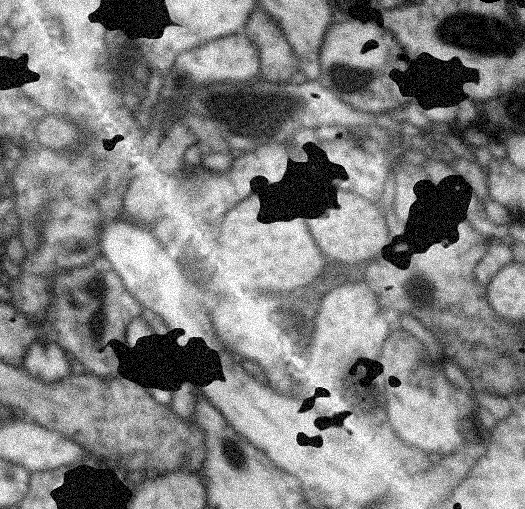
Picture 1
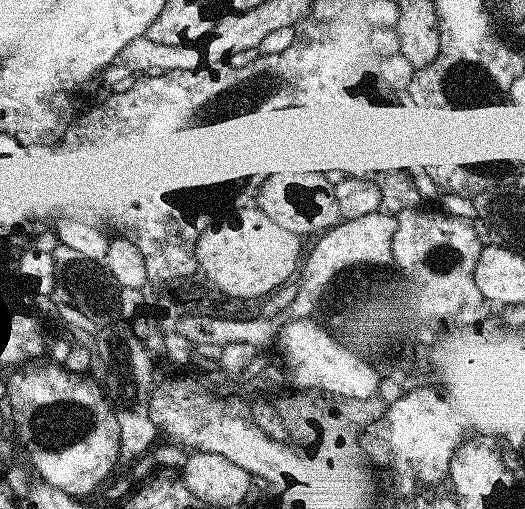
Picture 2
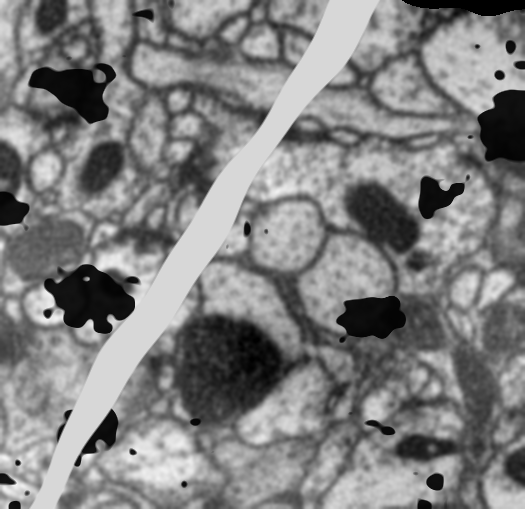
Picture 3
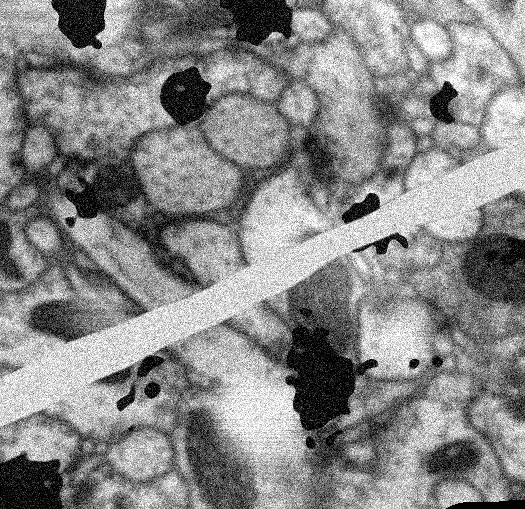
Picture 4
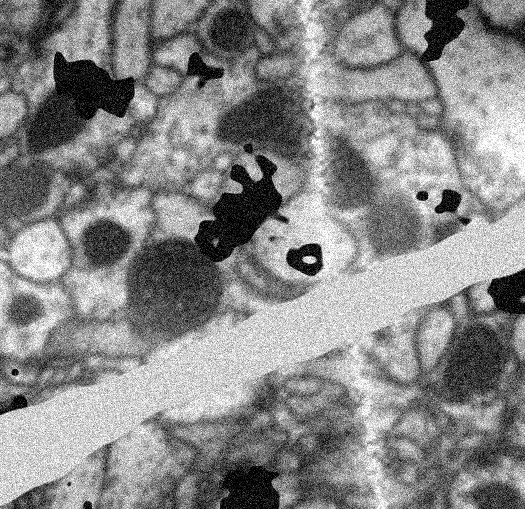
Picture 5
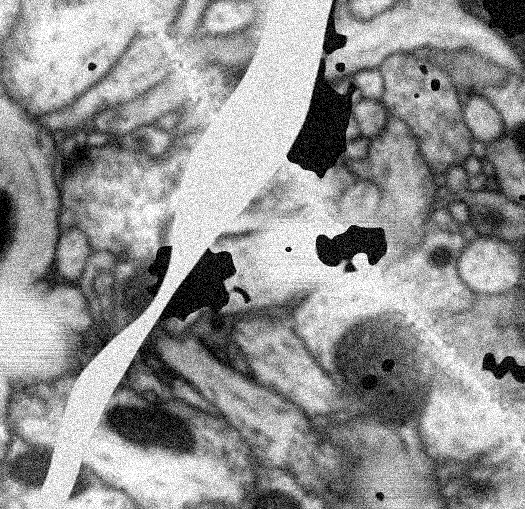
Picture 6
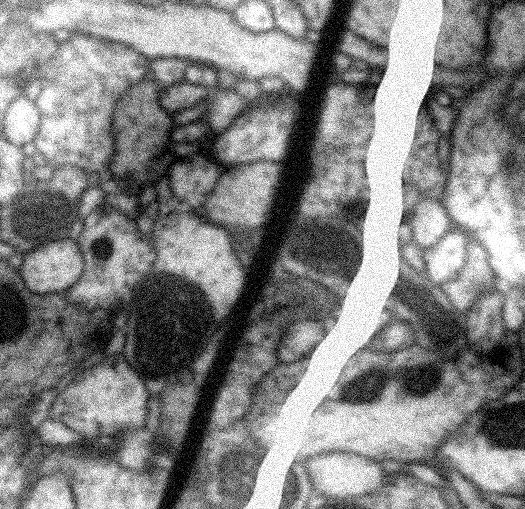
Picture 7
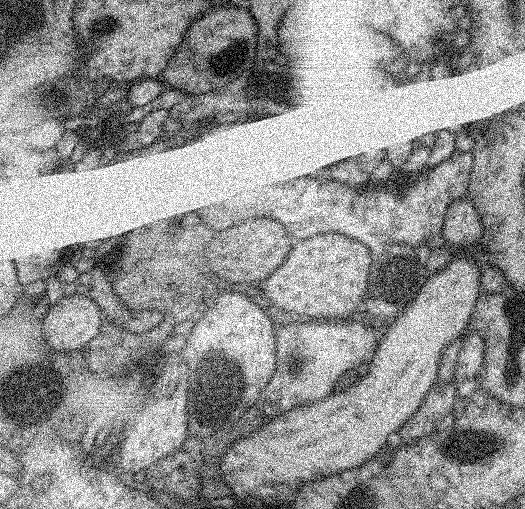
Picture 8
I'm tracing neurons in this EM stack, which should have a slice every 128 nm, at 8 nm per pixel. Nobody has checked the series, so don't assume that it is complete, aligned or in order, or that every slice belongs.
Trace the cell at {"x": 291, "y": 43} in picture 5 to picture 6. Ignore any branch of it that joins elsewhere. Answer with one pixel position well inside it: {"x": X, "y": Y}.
{"x": 233, "y": 15}

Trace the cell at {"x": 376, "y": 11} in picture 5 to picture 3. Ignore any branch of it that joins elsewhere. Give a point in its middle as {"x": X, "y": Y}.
{"x": 398, "y": 85}

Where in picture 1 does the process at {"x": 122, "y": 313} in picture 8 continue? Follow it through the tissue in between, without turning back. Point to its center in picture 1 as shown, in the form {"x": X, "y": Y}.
{"x": 499, "y": 255}

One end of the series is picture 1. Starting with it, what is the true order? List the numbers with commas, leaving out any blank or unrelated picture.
1, 8, 4, 6, 7, 3, 2, 5

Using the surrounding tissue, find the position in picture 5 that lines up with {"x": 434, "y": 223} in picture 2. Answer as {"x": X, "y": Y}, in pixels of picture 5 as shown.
{"x": 106, "y": 202}

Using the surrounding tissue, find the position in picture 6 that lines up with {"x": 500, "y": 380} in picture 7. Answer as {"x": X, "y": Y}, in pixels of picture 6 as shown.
{"x": 40, "y": 421}

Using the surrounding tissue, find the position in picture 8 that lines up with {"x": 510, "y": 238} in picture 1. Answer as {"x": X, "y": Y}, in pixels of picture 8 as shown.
{"x": 75, "y": 270}

